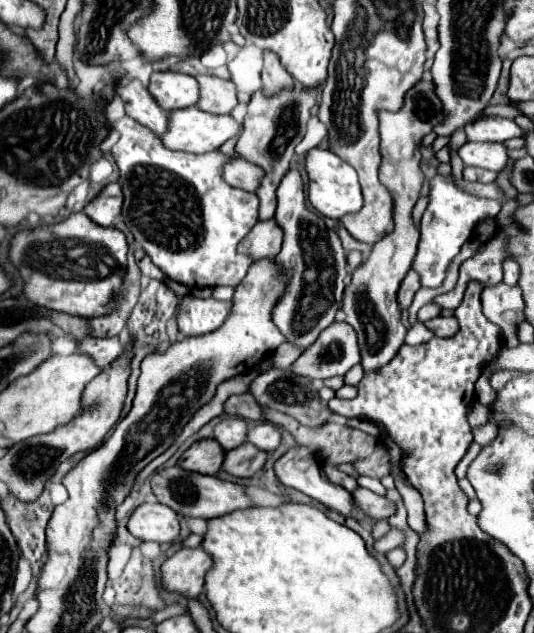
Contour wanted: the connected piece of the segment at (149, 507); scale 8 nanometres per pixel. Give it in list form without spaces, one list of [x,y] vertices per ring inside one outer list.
[[[142,503],[128,519],[128,531],[140,541],[172,543],[178,537],[178,515],[162,503]]]

